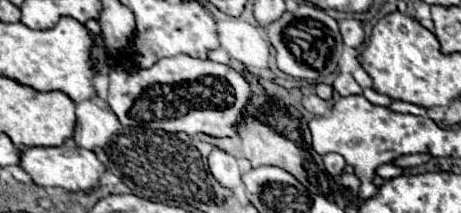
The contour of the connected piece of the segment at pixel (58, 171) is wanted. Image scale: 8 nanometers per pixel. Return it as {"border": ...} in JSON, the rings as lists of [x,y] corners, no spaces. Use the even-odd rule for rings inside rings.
{"border":[[[57,146],[57,148],[23,148],[21,168],[33,178],[39,186],[57,186],[69,192],[85,192],[93,190],[99,184],[101,174],[105,172],[103,162],[97,160],[95,152],[79,148],[79,146]]]}

